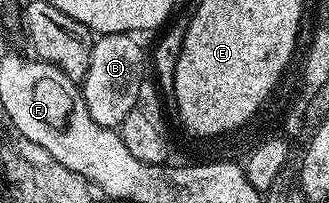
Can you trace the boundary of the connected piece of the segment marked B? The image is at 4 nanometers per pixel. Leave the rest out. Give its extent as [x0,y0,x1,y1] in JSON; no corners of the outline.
[80,34,148,128]

